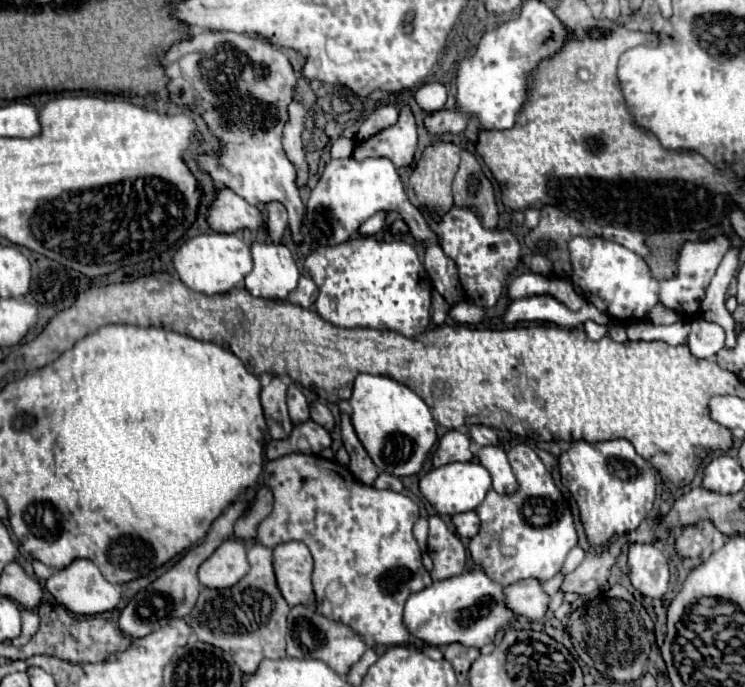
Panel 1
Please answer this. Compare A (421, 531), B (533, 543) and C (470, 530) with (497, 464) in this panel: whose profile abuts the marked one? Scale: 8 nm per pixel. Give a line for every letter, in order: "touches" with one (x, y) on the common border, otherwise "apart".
A: apart
B: touches (515, 476)
C: apart

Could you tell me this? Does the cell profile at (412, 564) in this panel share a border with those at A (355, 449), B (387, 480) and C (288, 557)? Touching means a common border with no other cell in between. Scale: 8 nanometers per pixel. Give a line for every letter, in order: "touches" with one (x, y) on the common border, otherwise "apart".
A: touches (357, 478)
B: touches (386, 489)
C: touches (311, 556)

